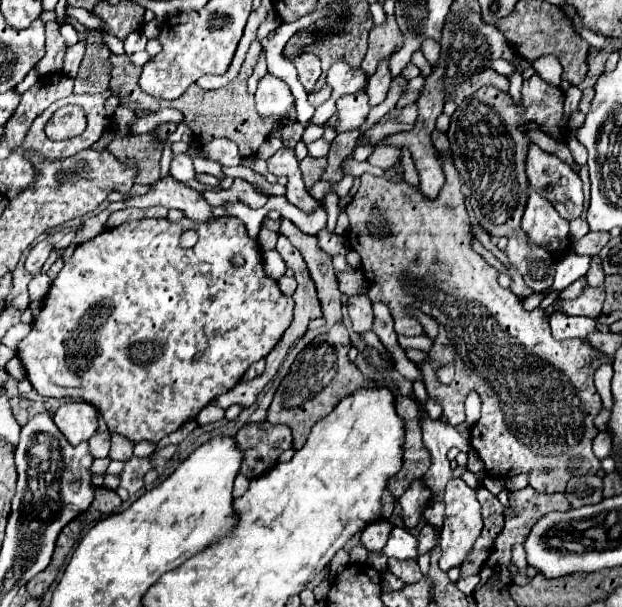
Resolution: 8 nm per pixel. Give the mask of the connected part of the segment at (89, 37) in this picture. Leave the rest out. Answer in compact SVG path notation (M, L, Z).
M64 18L64 24L72 25L78 32L79 41L85 38L85 56L75 78L75 94L99 94L109 88L111 62L109 48L99 32L93 32L75 18Z

